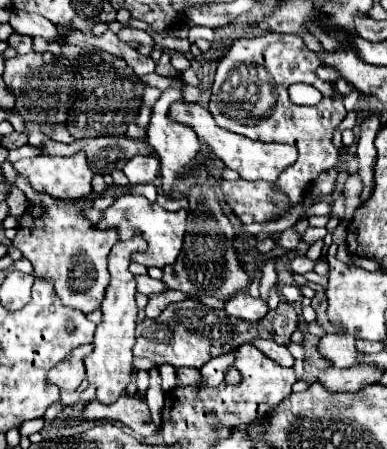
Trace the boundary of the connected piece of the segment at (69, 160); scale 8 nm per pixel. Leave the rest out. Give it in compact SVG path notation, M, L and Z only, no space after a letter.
M76 153L72 157L34 157L34 159L22 159L14 163L14 169L20 177L28 181L28 185L36 193L46 193L52 199L84 199L92 191L92 171L86 163L84 153Z

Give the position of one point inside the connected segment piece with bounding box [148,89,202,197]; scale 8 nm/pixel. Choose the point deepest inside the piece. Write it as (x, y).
(176, 145)

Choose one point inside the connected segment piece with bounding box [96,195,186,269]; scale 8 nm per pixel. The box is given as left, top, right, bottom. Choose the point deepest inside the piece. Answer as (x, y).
(163, 230)

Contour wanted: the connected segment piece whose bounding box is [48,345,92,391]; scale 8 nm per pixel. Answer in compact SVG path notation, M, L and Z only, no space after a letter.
M92 345L76 347L64 361L48 371L48 383L58 385L60 391L76 391L86 379L84 358L92 351Z

